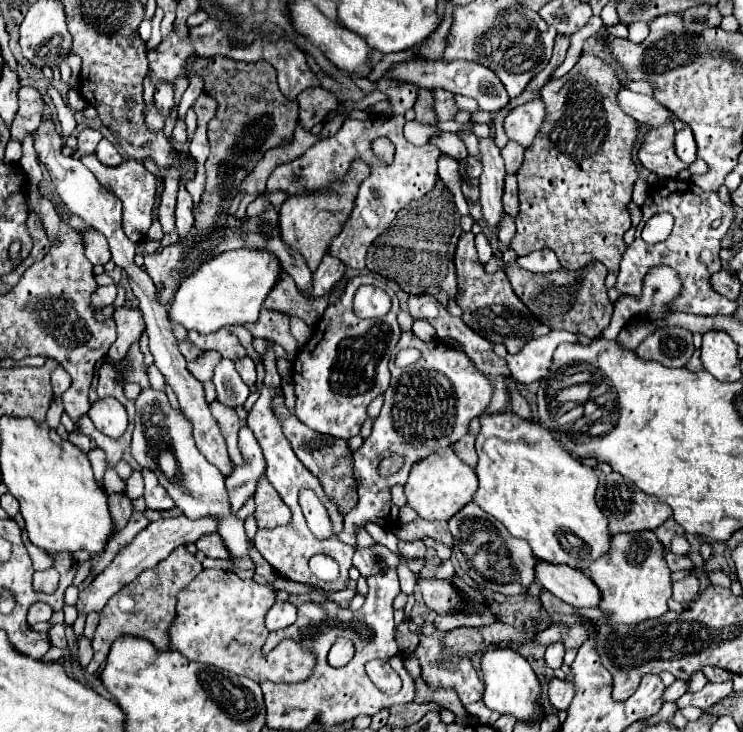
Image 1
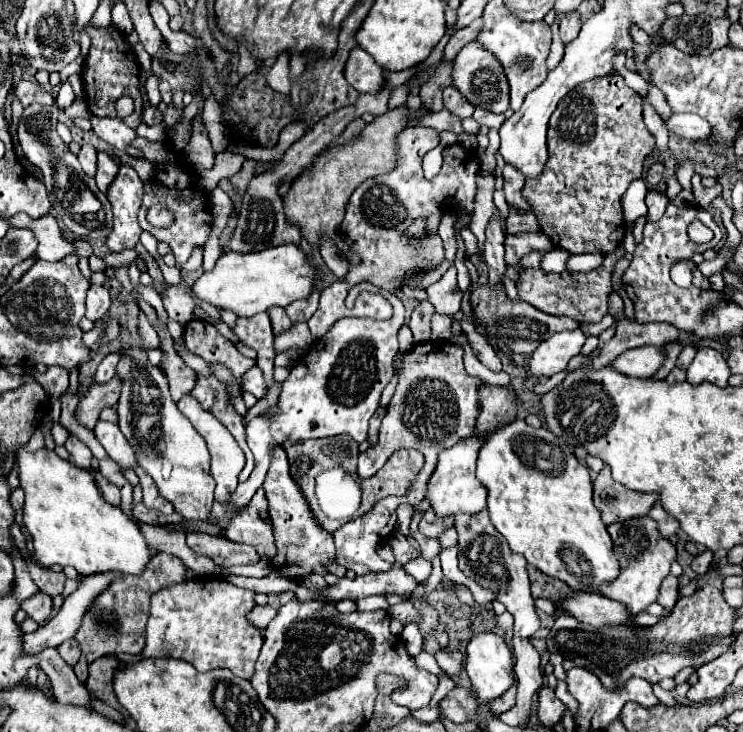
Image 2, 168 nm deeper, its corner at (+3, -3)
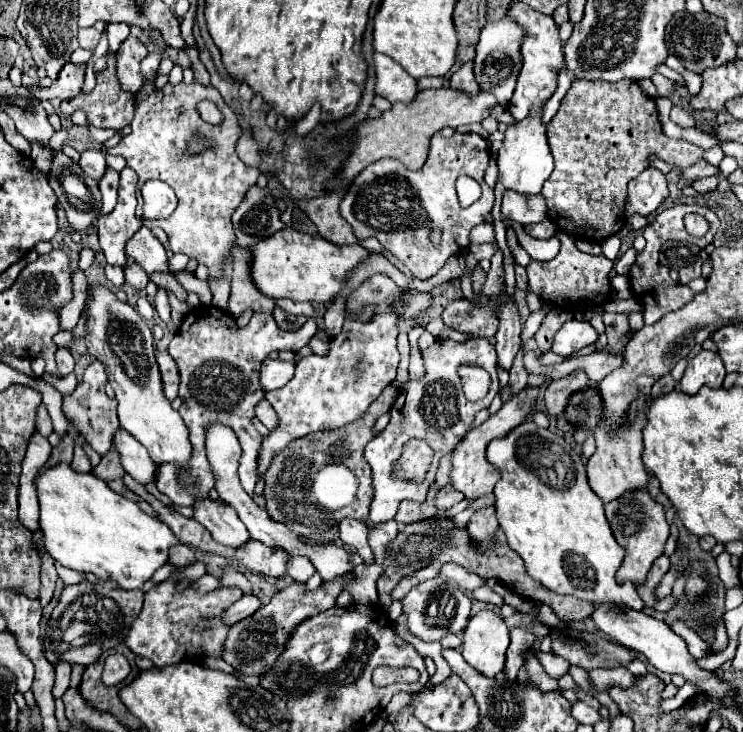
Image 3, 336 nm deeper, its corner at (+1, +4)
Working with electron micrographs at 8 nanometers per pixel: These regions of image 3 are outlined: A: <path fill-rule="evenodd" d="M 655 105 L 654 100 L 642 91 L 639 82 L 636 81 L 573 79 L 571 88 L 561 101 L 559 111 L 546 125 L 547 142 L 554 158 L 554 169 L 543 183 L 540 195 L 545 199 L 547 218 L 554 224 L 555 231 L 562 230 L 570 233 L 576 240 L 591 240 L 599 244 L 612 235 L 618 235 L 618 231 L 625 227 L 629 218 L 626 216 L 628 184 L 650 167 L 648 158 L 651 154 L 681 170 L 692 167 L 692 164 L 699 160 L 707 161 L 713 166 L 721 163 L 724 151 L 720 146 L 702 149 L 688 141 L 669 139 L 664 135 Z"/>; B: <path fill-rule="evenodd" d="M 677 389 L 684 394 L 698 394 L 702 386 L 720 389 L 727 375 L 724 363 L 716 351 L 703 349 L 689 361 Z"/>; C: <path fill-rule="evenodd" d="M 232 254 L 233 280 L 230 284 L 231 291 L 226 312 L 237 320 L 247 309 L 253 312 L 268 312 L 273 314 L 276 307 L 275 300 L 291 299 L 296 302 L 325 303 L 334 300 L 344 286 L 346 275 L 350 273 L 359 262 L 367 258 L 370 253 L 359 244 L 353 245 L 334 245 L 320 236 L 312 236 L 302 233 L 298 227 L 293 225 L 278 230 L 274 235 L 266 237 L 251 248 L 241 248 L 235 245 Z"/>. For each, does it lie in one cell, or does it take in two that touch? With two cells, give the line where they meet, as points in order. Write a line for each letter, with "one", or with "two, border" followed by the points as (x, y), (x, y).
A: one
B: one
C: two, border (250, 248), (249, 276), (251, 281), (263, 294), (274, 300)

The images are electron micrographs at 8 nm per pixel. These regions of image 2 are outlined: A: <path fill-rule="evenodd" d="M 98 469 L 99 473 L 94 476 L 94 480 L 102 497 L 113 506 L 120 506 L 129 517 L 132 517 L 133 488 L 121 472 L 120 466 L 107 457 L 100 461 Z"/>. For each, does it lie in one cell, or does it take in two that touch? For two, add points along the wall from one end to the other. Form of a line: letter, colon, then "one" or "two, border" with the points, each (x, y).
A: two, border (99, 473), (117, 487), (121, 497), (120, 505)

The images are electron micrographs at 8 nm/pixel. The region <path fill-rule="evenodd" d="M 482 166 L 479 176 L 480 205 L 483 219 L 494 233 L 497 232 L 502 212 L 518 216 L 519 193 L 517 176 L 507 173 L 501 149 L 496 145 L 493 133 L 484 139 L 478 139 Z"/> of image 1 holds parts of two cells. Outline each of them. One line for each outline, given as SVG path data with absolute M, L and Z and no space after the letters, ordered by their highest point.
M493 133L478 139L482 166L479 176L480 205L483 219L494 233L497 232L503 212L502 194L507 175L501 149L496 145Z
M507 173L505 176L502 202L503 212L511 215L511 218L518 216L519 193L517 188L517 176L514 173Z

